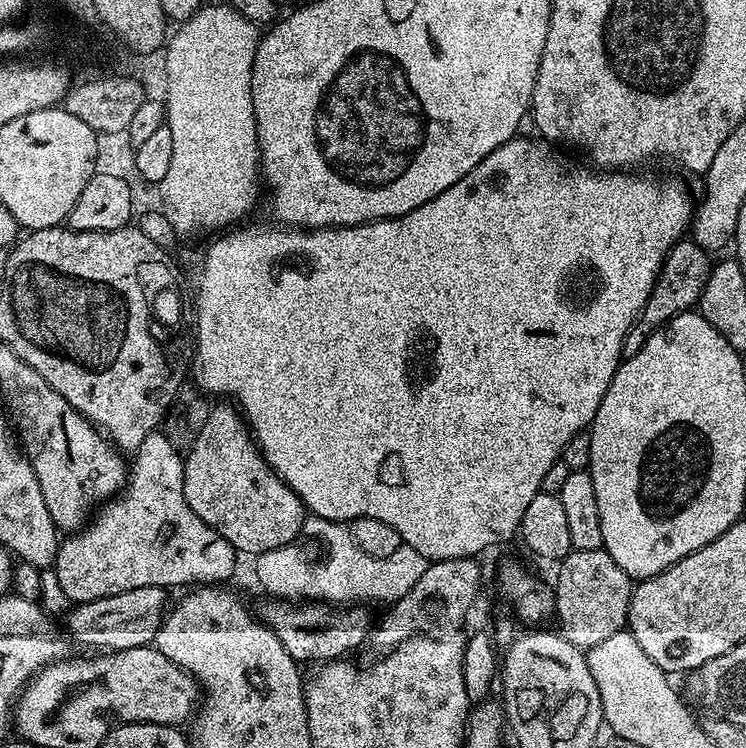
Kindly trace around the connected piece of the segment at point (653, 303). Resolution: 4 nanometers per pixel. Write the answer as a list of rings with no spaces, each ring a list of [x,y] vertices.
[[[682,238],[672,247],[660,268],[654,290],[640,314],[638,326],[633,326],[622,342],[622,353],[625,357],[638,354],[647,333],[662,327],[667,320],[673,320],[678,314],[693,311],[699,305],[700,295],[710,278],[713,263],[713,257],[708,249],[698,246],[691,238]]]

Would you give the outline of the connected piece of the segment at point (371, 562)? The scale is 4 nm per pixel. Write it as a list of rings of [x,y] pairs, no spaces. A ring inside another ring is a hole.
[[[305,519],[304,532],[308,534],[313,532],[314,535],[320,536],[321,542],[324,543],[324,561],[319,564],[318,561],[311,560],[299,548],[299,543],[296,542],[286,546],[278,546],[278,550],[266,550],[255,557],[257,582],[268,591],[269,597],[277,600],[289,602],[316,602],[321,600],[323,603],[333,606],[373,606],[372,604],[391,606],[412,589],[414,582],[418,582],[418,578],[422,578],[422,574],[426,574],[430,561],[422,554],[418,554],[418,550],[399,546],[400,548],[394,549],[389,556],[371,556],[370,553],[364,552],[362,545],[356,544],[356,540],[352,537],[352,532],[348,528],[351,527],[347,523],[335,520]]]

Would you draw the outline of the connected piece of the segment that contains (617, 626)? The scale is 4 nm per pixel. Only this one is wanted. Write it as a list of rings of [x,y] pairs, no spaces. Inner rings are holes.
[[[603,548],[574,550],[566,559],[559,561],[558,568],[560,573],[554,583],[554,620],[560,623],[558,631],[561,636],[575,648],[587,650],[598,646],[598,642],[606,642],[610,634],[625,631],[634,584],[608,552]]]

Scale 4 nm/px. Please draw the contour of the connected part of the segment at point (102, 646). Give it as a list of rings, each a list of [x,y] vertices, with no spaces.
[[[142,586],[138,590],[126,590],[122,594],[77,603],[73,607],[76,609],[68,616],[68,632],[88,650],[110,653],[149,647],[160,629],[168,596],[169,593],[158,586]]]

